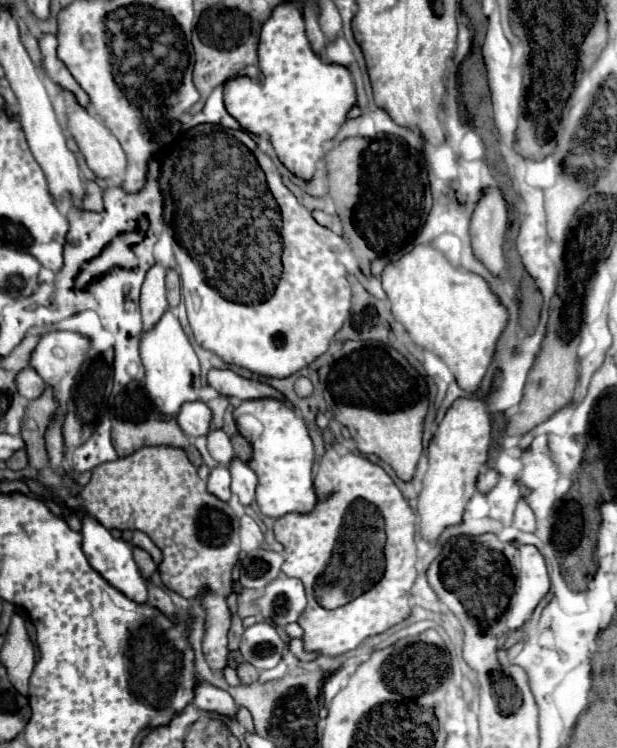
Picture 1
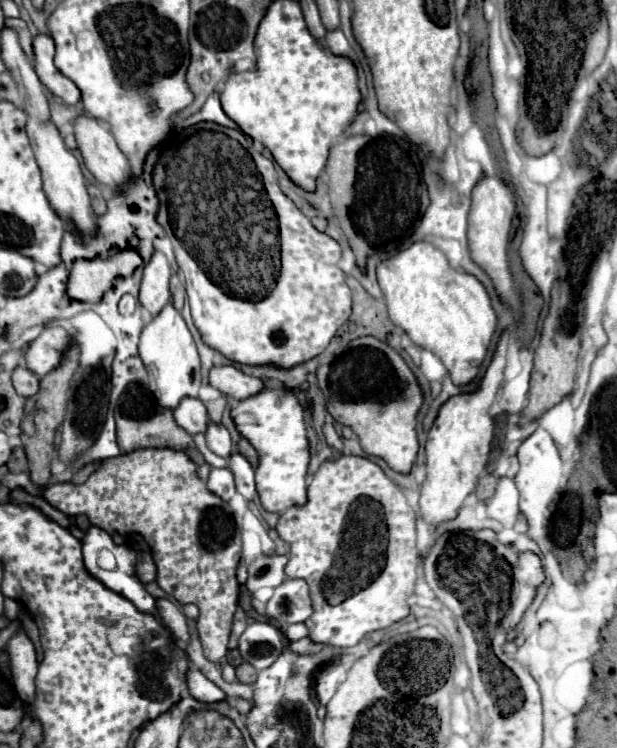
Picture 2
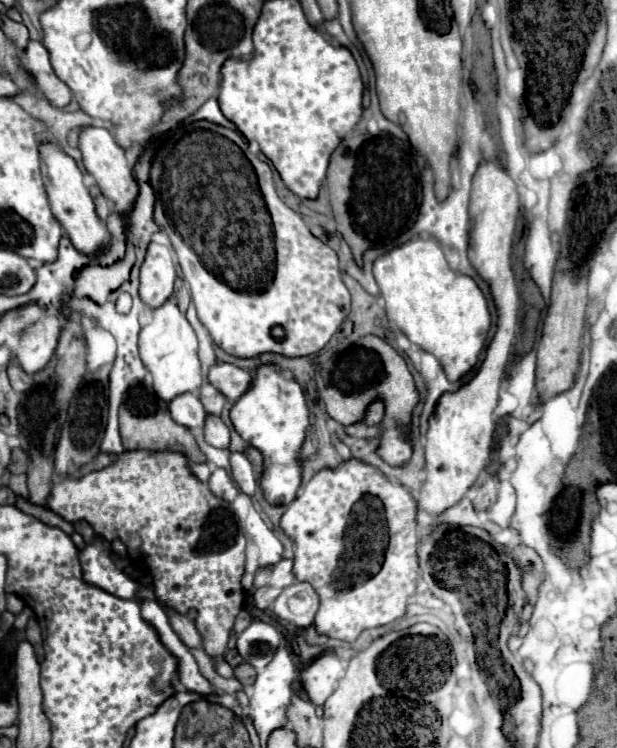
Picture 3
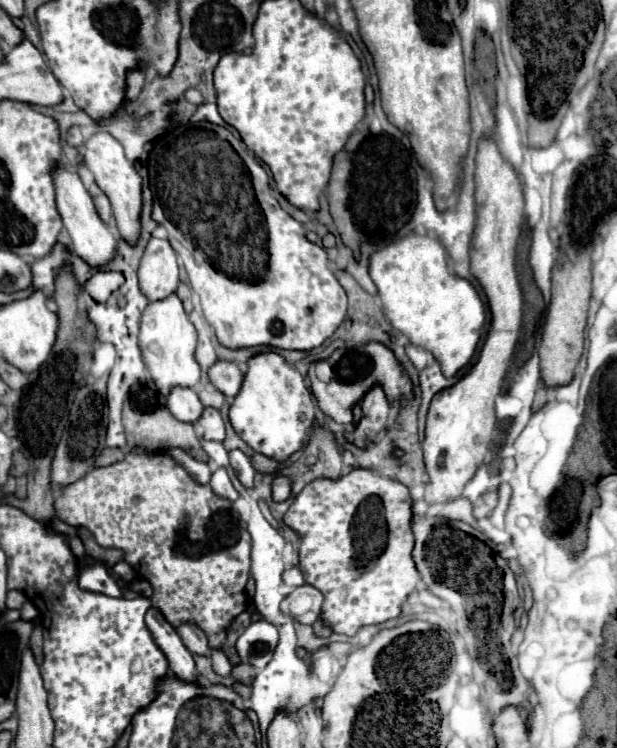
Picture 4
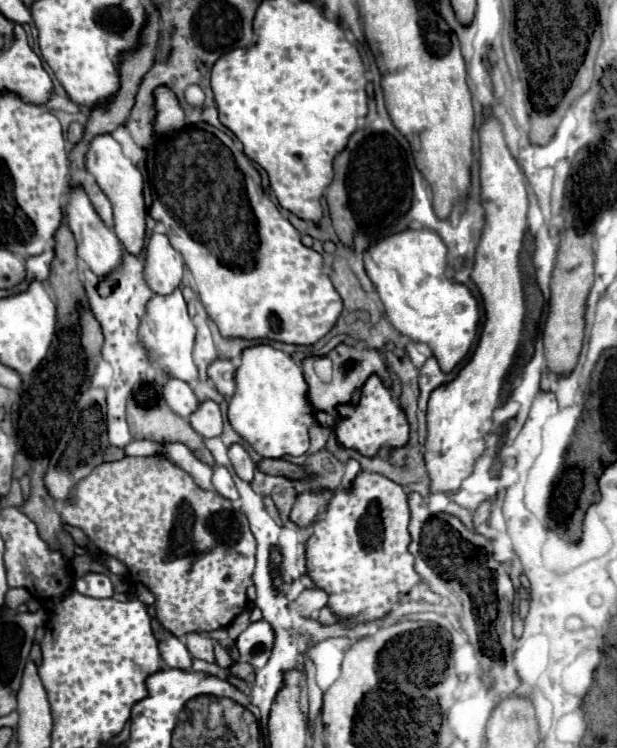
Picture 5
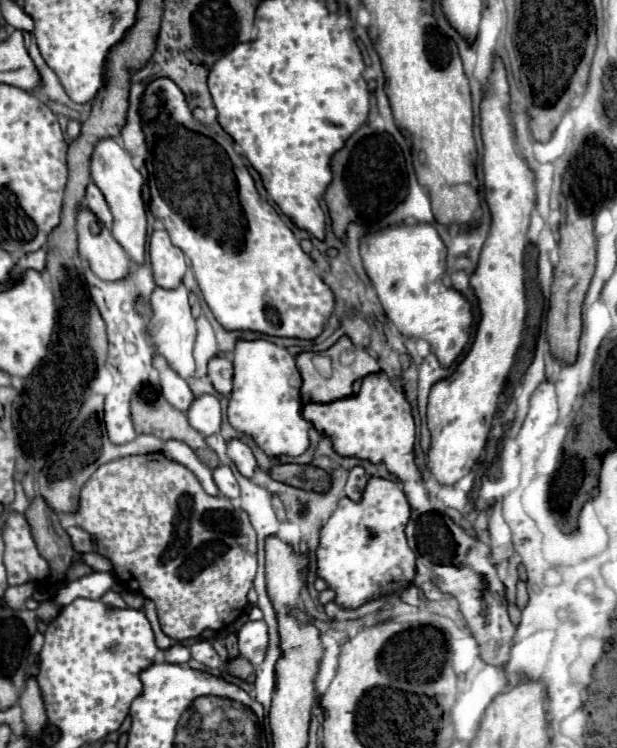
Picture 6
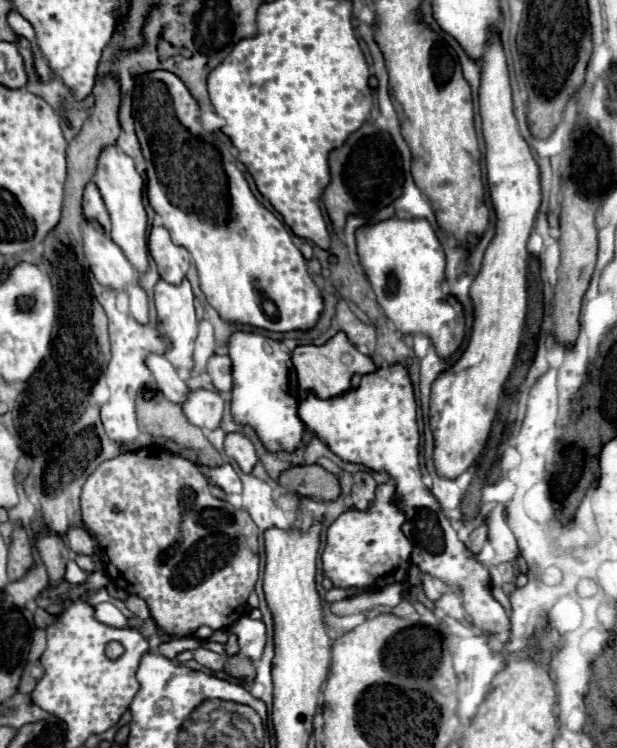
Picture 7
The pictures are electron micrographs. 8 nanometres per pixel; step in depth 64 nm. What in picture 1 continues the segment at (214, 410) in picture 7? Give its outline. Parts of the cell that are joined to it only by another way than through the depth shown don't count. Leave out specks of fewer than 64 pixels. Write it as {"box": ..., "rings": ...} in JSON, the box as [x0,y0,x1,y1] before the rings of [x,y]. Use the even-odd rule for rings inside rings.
{"box":[208,430,234,466],"rings":[[[214,430],[208,434],[208,450],[210,450],[212,458],[222,466],[228,466],[234,458],[234,448],[232,448],[230,436],[224,430]]]}

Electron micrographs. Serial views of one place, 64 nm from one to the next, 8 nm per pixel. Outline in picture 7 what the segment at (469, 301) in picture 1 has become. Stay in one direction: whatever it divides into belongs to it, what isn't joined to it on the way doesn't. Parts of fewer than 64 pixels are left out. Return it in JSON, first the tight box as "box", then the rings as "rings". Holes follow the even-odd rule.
{"box":[356,218,466,360],"rings":[[[390,218],[356,232],[358,256],[370,286],[384,314],[402,334],[424,334],[434,340],[434,348],[442,360],[448,360],[462,344],[466,334],[464,308],[458,300],[444,300],[440,294],[444,280],[444,250],[426,220]]]}

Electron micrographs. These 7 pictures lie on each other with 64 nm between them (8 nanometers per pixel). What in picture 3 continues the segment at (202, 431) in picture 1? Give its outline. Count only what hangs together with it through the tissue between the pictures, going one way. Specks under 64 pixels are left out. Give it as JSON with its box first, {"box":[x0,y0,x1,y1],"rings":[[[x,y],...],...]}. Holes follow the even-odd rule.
{"box":[168,392,206,430],"rings":[[[186,392],[184,396],[178,396],[176,400],[172,400],[172,404],[168,408],[170,408],[174,422],[178,422],[180,426],[186,426],[190,430],[204,426],[206,412],[204,412],[204,406],[196,394]]]}

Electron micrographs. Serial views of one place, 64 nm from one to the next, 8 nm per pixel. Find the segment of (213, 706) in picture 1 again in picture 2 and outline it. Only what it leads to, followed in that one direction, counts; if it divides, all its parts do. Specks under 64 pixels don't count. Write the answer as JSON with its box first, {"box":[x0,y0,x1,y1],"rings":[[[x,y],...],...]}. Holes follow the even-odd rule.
{"box":[188,670,226,704],"rings":[[[188,670],[188,688],[190,688],[190,694],[192,694],[198,702],[212,704],[212,702],[222,702],[222,700],[226,700],[226,694],[224,694],[216,684],[212,684],[202,672]]]}

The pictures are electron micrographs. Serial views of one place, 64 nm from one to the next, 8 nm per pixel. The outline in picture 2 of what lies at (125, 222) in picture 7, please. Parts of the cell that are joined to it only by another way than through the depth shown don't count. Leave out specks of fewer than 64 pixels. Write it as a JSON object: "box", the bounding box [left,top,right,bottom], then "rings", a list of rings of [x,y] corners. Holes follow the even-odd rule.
{"box":[74,116,128,188],"rings":[[[90,116],[74,118],[74,134],[86,168],[110,188],[118,188],[128,178],[128,158],[118,148],[112,132]]]}

